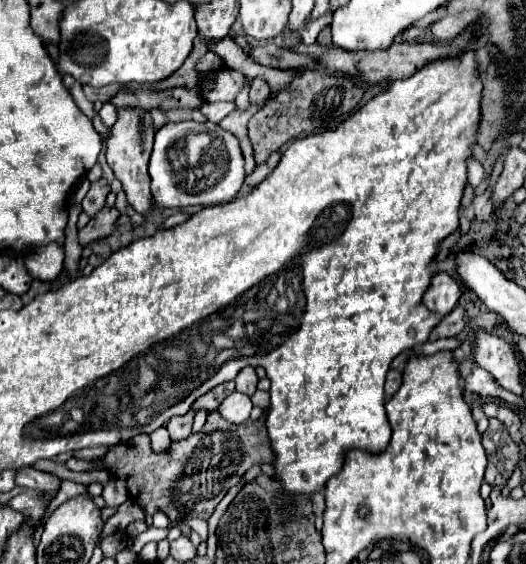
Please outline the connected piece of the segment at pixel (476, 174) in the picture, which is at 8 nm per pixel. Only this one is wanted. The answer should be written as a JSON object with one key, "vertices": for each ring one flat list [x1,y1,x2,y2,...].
{"vertices":[[472,160,472,162,468,164,468,182,470,182,472,190,478,188,478,184,482,182,482,178,484,178,484,168,482,168,482,164,480,164,478,160]]}

